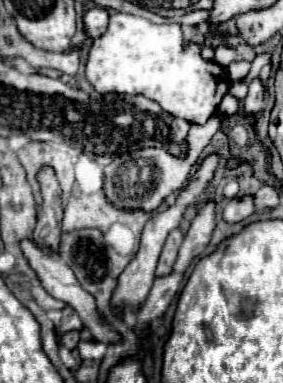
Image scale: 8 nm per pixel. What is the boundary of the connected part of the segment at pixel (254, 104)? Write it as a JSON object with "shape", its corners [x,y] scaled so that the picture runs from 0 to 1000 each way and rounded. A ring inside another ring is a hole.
{"shape":[[[898,209],[898,214],[883,219],[876,251],[869,251],[862,266],[855,266],[855,272],[862,272],[862,298],[869,298],[869,303],[883,303],[883,298],[898,298],[898,292],[912,292],[912,287],[933,282],[926,240],[933,240],[933,230],[926,230],[919,209]]]}

